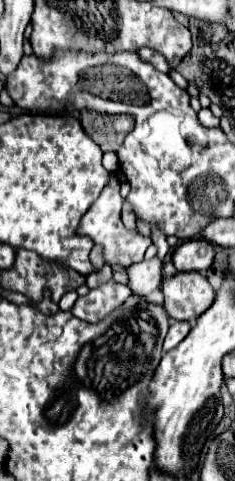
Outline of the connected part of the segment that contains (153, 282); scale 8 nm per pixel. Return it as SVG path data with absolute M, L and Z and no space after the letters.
M155 256L153 260L143 260L127 268L129 288L137 296L149 296L161 284L161 268L163 262Z

